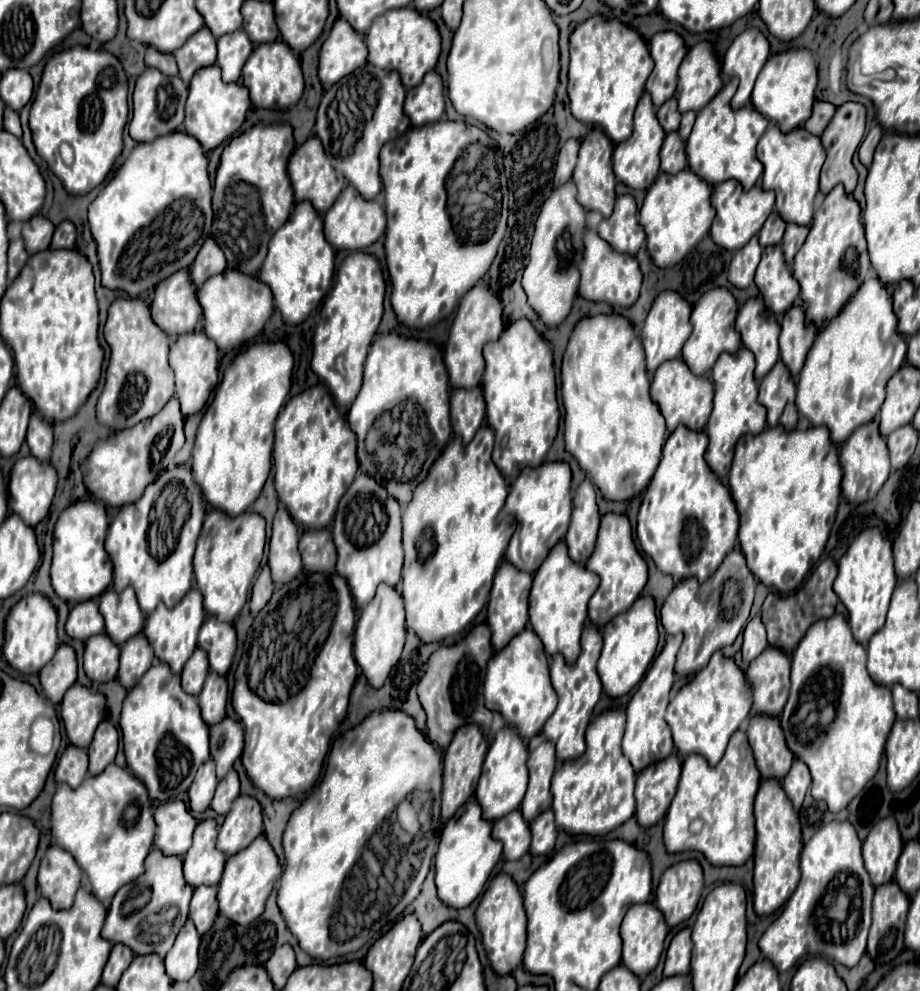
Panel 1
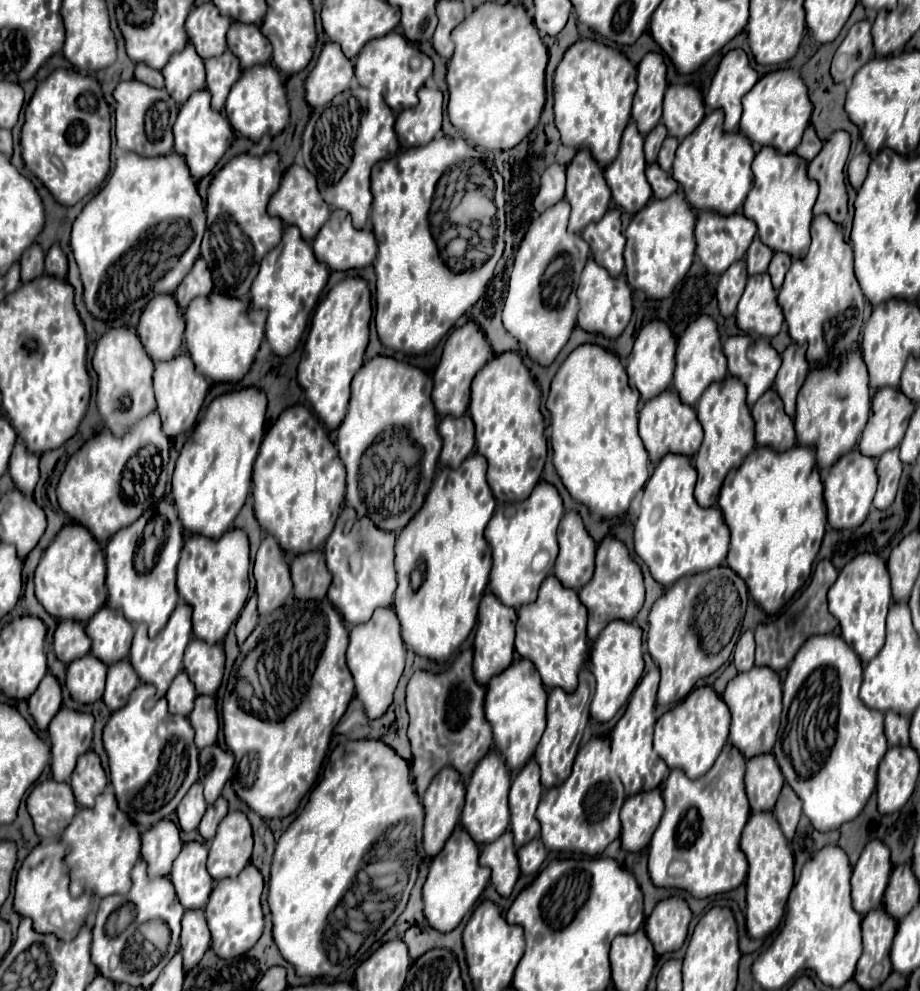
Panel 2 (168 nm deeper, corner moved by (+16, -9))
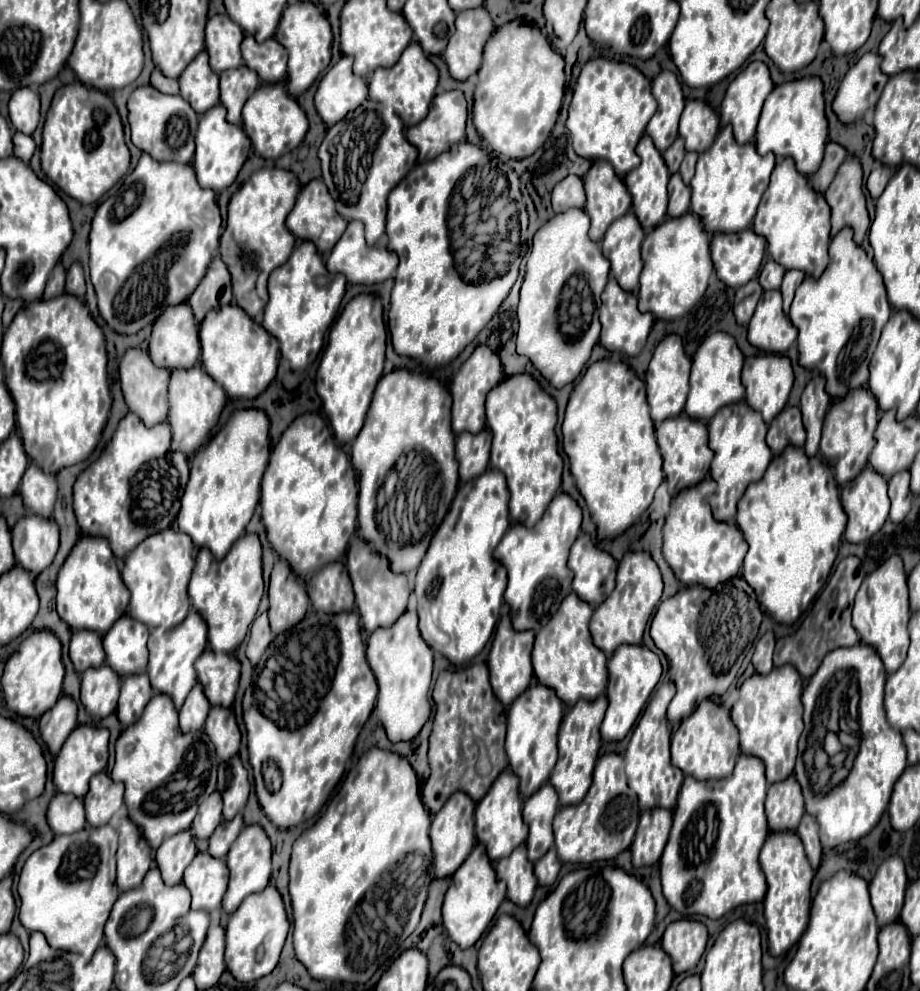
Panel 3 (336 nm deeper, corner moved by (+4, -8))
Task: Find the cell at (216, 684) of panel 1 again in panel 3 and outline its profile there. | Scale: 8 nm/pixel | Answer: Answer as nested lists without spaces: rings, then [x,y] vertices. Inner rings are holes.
[[[212,706],[204,724],[204,732],[214,742],[216,754],[222,760],[228,760],[238,752],[240,728],[236,724],[232,710],[224,710],[224,706]]]

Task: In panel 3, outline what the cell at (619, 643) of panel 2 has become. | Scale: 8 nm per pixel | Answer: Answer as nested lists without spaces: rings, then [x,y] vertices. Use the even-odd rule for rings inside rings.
[[[644,644],[640,646],[620,646],[620,650],[616,650],[616,654],[612,654],[612,658],[608,658],[608,710],[606,716],[602,720],[602,740],[610,742],[610,740],[622,740],[630,728],[634,726],[634,722],[638,720],[642,708],[646,706],[654,686],[660,680],[662,674],[662,666],[660,666],[660,658],[646,648]]]

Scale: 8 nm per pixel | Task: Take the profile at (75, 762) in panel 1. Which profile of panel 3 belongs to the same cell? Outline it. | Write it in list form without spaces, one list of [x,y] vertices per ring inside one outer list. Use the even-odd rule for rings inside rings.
[[[58,792],[48,806],[46,818],[54,834],[74,834],[86,824],[84,802],[72,794]]]

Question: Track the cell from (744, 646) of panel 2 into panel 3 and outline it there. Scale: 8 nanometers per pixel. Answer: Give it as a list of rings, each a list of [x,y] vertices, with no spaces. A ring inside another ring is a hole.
[[[766,632],[754,646],[754,654],[752,654],[752,664],[756,668],[758,674],[768,674],[774,666],[772,666],[772,652],[774,652],[774,634]]]

